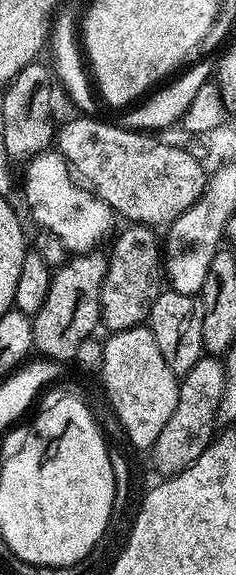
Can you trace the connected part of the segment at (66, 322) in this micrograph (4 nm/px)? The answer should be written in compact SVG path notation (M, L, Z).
M100 252L72 255L67 263L54 269L45 306L37 310L31 322L31 342L40 357L58 362L74 361L77 346L93 335L95 327L100 327L99 295L108 264L108 257Z

